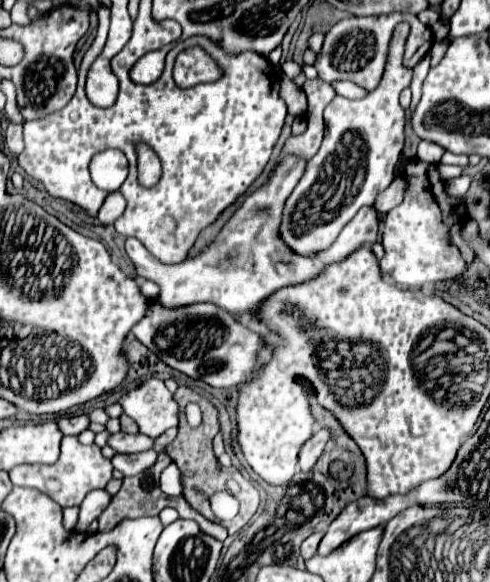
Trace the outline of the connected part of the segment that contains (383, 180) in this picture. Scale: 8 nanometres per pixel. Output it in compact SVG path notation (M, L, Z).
M409 25L395 29L389 67L381 85L373 89L365 99L351 101L337 95L325 109L325 139L319 153L307 163L305 175L287 199L287 207L281 221L281 239L293 251L311 257L313 253L327 249L351 217L365 205L373 205L377 195L385 191L399 163L405 145L407 115L399 105L399 93L411 85L413 69L401 63L405 37Z

